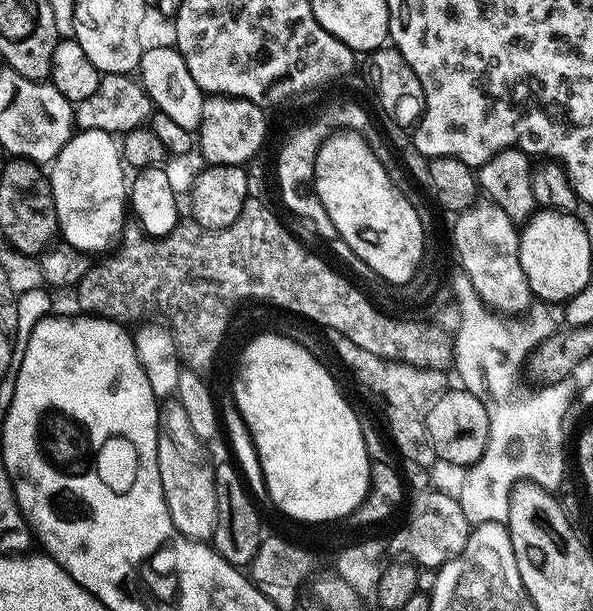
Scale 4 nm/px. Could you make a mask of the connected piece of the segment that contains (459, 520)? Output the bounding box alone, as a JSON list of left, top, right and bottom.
[387,490,471,568]

